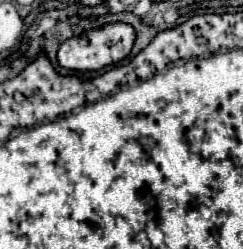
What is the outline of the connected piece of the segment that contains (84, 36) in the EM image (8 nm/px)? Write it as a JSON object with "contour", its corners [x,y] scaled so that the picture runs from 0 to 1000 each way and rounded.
{"contour":[[[465,92],[416,116],[374,116],[333,133],[325,149],[276,157],[235,205],[235,253],[284,285],[416,285],[424,269],[506,245],[539,213],[547,165],[556,165],[556,116],[523,92]]]}

